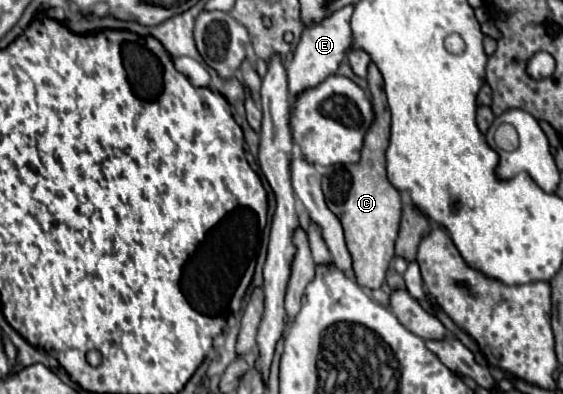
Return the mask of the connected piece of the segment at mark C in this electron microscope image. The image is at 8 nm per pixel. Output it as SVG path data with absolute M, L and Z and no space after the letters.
M373 63L369 65L367 83L371 91L375 121L367 131L363 151L361 151L361 161L353 165L329 167L323 177L323 193L327 199L327 207L339 217L343 225L347 249L353 257L353 271L355 271L357 283L369 289L379 289L385 281L389 261L395 255L393 245L397 239L399 219L401 219L401 195L385 175L385 149L389 143L391 115L389 115L387 99L383 91L383 77Z

